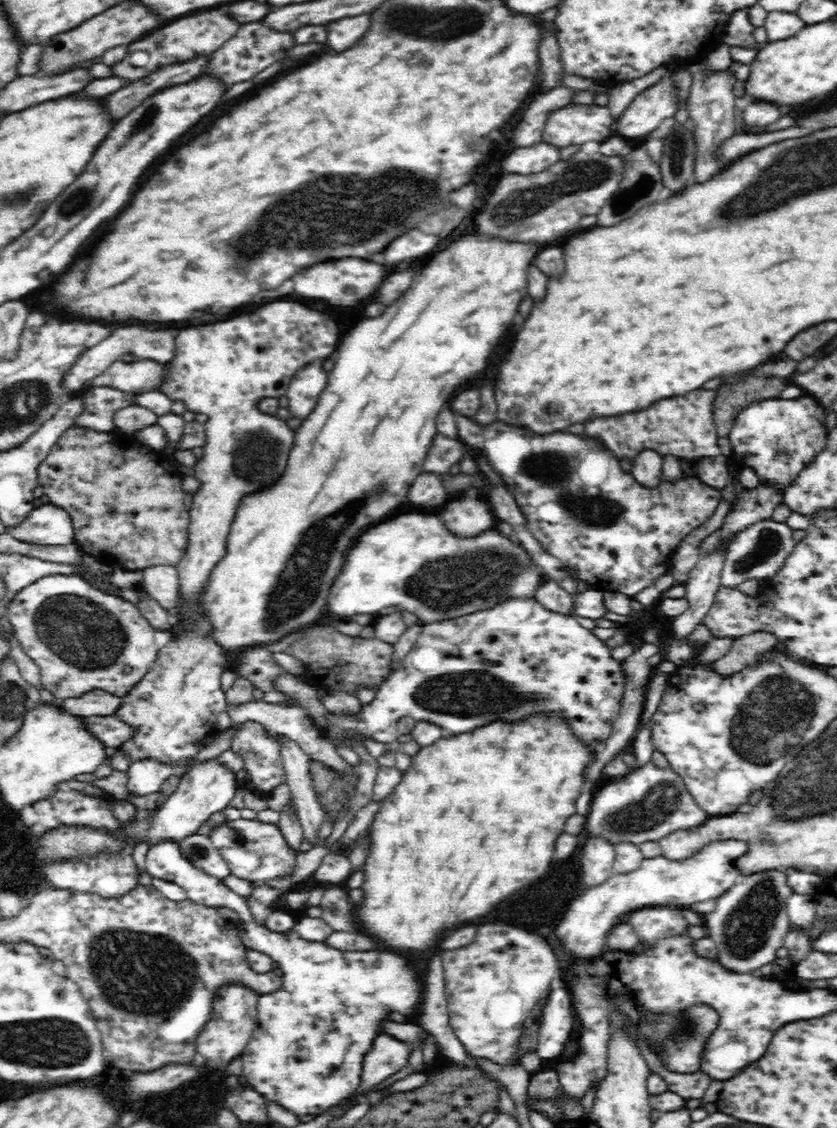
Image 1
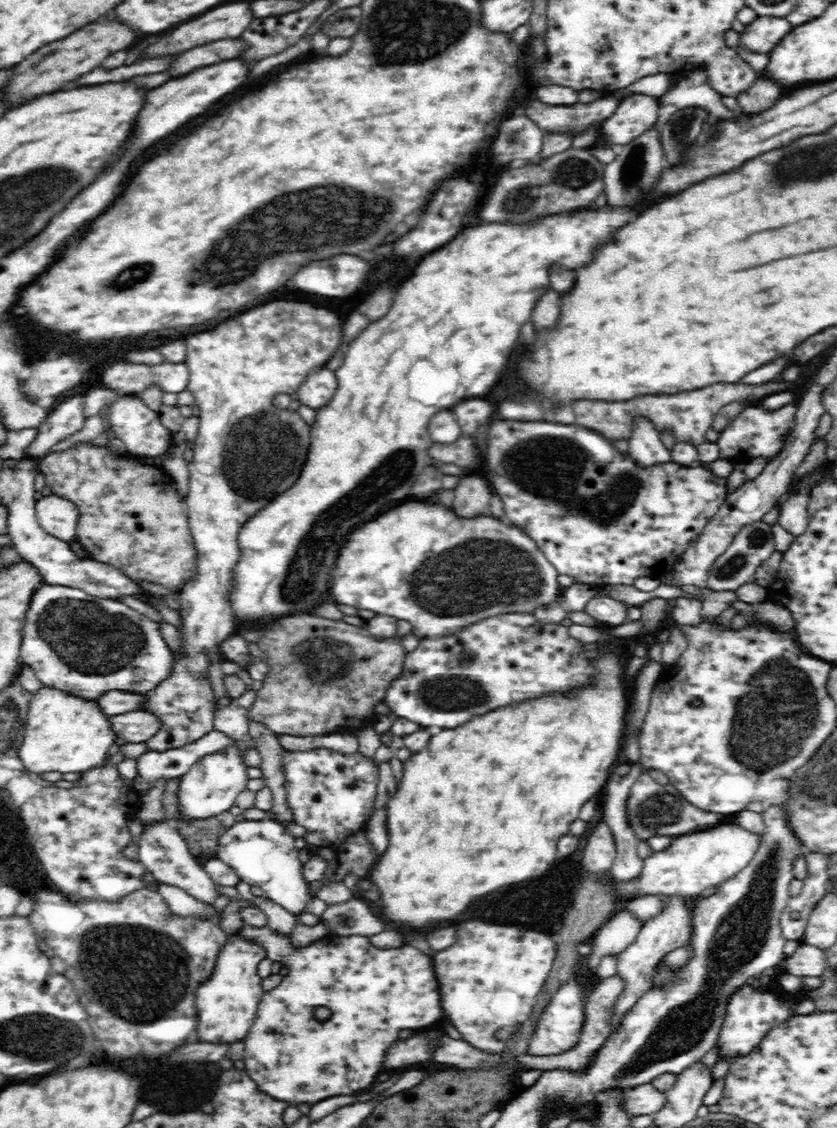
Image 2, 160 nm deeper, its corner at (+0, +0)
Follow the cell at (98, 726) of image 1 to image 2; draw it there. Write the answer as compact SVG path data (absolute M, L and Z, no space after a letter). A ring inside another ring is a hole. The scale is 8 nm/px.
M143 709L109 716L109 721L117 738L124 738L128 743L147 742L162 728L157 716Z

